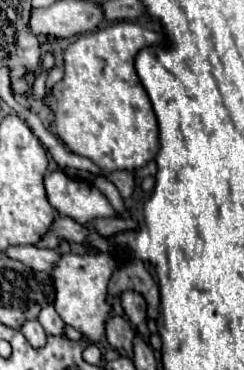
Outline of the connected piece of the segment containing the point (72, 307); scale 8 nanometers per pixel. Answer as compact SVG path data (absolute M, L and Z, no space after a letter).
M62 252L52 270L52 280L56 288L54 308L64 320L64 324L80 330L90 342L98 342L104 336L104 320L110 312L110 304L106 302L106 288L116 268L116 260L106 252L88 252L88 254L72 254Z

